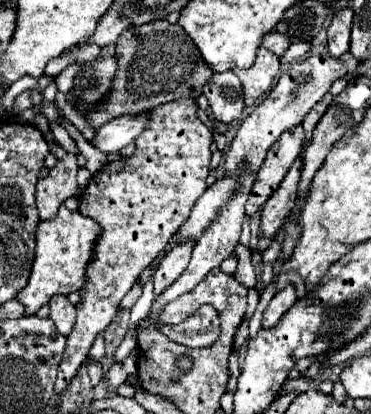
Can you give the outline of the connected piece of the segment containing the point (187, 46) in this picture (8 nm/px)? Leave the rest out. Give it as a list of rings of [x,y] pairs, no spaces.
[[[167,19],[125,31],[125,35],[121,35],[115,45],[115,59],[117,75],[113,77],[111,89],[103,95],[97,107],[83,113],[93,127],[101,127],[103,123],[121,115],[139,115],[143,111],[151,111],[153,107],[173,99],[197,99],[203,85],[213,75],[205,61],[201,61],[201,53],[197,47],[193,47],[193,41],[185,35],[185,31]]]

